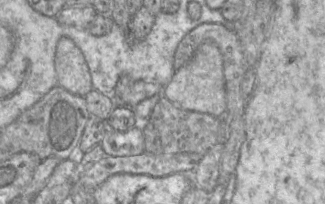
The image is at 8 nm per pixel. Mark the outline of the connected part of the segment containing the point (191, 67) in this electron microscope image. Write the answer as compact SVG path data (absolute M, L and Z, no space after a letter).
M211 40L203 42L191 59L175 71L170 82L165 85L162 95L181 109L223 117L226 114L223 57L215 42Z

